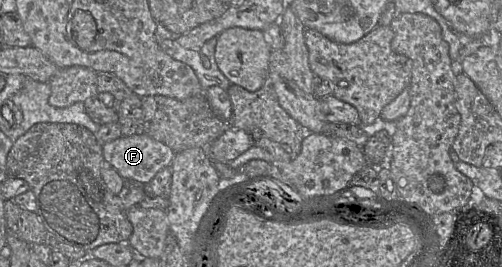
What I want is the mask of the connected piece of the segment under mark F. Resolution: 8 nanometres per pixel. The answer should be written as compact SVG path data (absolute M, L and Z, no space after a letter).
M144 132L105 143L103 156L127 182L148 185L161 169L171 166L175 152Z

